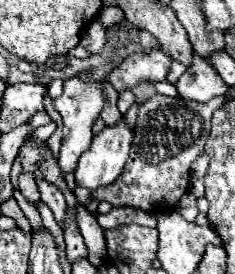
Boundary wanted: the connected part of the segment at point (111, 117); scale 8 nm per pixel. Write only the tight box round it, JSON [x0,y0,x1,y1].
[101,81,121,125]

